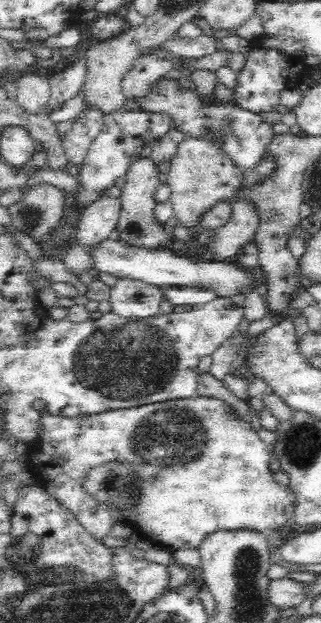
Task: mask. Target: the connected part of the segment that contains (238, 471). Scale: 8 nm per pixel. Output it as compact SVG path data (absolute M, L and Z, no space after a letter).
M194 396L75 417L52 416L47 410L42 410L39 420L41 445L29 450L32 455L30 466L37 477L48 477L46 493L73 512L81 527L99 542L113 526L111 514L98 507L95 499L82 491L79 483L93 467L113 461L137 466L142 484L134 529L142 537L165 547L197 550L202 541L216 531L249 530L266 535L294 524L297 498L289 485L281 486L273 479L271 447L222 399Z

